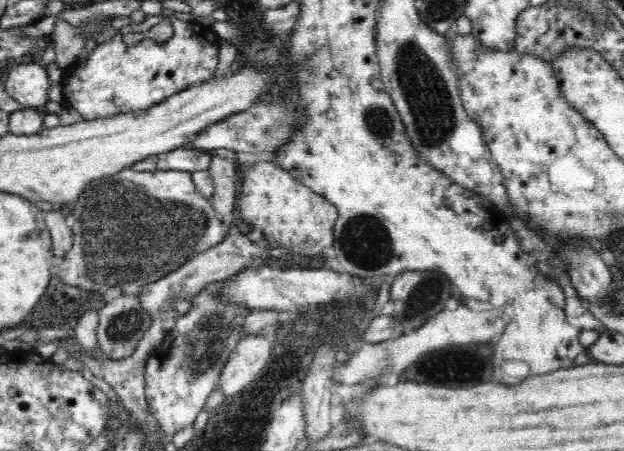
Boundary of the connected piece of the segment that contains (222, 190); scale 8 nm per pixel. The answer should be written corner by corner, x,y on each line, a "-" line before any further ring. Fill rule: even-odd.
213,153
212,163
208,174
215,186
213,197
209,200
210,205
216,210
217,216
224,219
236,208
238,187
236,187
237,163

